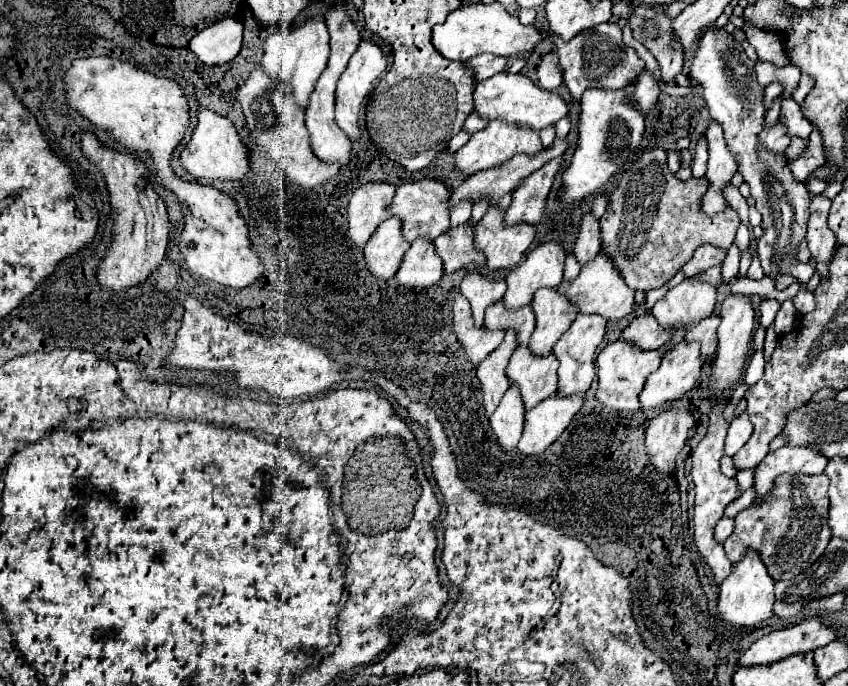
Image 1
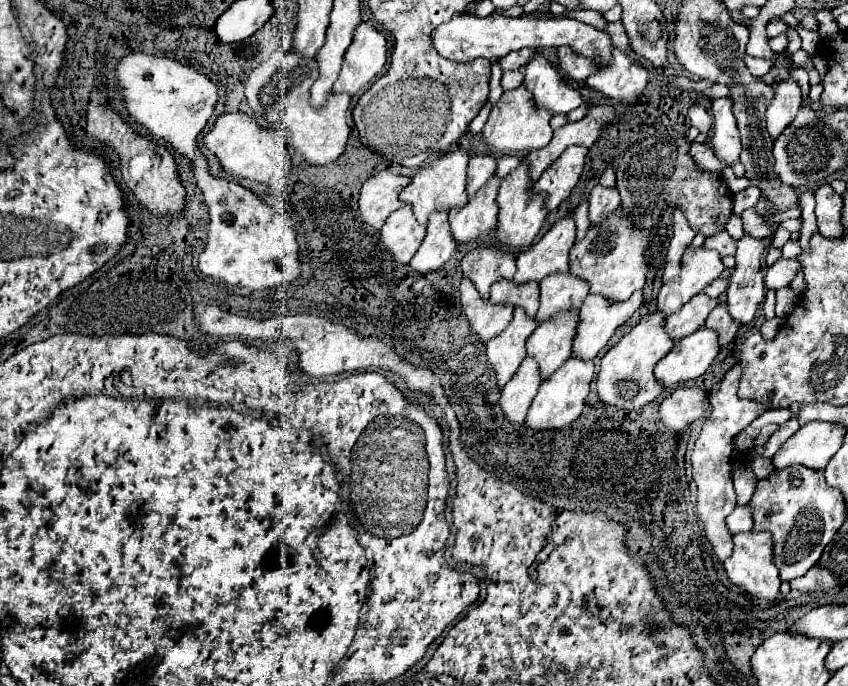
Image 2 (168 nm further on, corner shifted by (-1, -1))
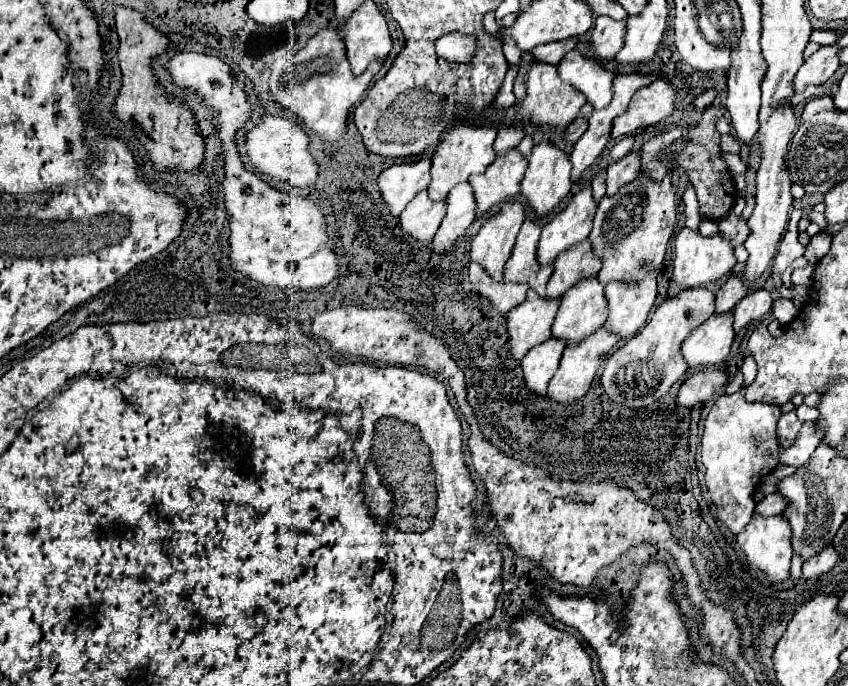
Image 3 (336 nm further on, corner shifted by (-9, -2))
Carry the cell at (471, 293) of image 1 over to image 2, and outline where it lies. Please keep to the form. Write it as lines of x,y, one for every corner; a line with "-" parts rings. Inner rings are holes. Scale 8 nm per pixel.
477,247
463,255
461,259
463,275
467,275
483,299
489,299
489,287
499,279
513,279
515,275
515,255
509,249

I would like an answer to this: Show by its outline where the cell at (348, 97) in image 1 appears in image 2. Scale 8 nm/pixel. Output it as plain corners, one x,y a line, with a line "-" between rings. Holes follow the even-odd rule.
363,21
353,33
353,41
345,53
345,61
341,65
341,73
333,85
333,91
347,91
353,97
357,91
363,91
363,87
369,85
373,77
381,73
385,61
385,37
371,23

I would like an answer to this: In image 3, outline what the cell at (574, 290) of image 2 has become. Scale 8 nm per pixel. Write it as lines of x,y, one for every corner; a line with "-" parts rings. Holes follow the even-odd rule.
581,242
581,246
573,246
553,262
555,272
547,284
547,298
559,300
569,288
579,284
581,280
587,280
591,276
597,276
601,270
601,262
597,262
597,256
591,250
589,242

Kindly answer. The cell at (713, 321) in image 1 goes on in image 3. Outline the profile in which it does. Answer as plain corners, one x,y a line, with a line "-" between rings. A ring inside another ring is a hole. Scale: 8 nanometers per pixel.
757,290
757,292
747,294
731,310
731,314
735,318
735,332
739,334
747,324
751,324
753,320
763,318
771,310
771,306
773,306
773,294
771,292

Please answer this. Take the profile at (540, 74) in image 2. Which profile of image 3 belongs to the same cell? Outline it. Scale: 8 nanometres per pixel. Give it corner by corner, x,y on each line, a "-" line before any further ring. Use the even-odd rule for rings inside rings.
571,50
557,64
557,74
581,92
593,108
605,108
611,102
611,82
615,74
609,72
601,60

